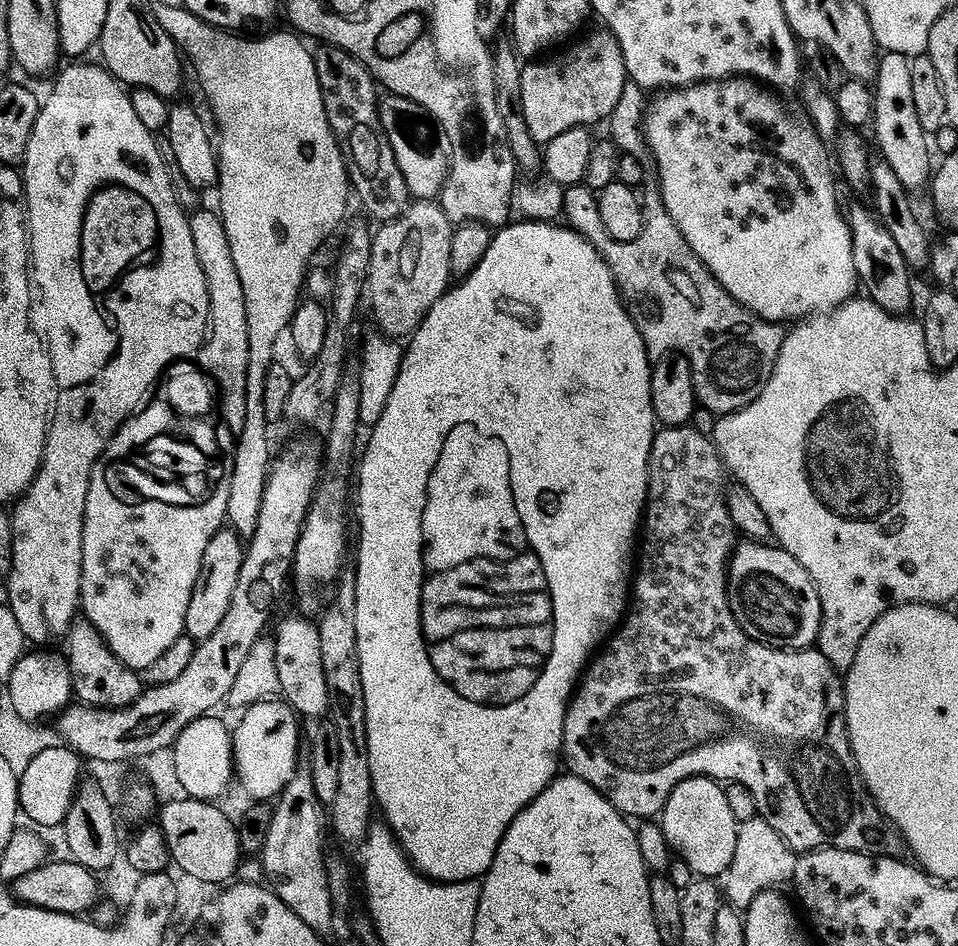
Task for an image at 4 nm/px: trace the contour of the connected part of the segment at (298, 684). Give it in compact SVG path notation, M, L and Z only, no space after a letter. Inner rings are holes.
M307 615L288 616L276 628L274 666L278 669L280 696L292 711L304 716L320 716L329 711L330 701L326 674L322 670L322 646L318 642L318 627Z

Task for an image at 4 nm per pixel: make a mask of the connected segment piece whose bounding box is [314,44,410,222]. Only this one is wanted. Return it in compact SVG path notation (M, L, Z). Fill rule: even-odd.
M324 44L320 49L315 49L314 59L326 118L347 163L351 165L350 184L355 195L357 192L364 203L363 211L376 222L396 220L408 209L410 203L408 186L394 156L390 138L380 121L377 93L364 93L364 76L366 80L364 63L332 44Z

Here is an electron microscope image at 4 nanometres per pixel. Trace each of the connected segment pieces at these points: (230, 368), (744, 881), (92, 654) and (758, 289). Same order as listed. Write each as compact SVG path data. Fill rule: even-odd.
M193 211L188 221L194 234L194 248L198 250L198 260L202 262L210 294L210 327L198 353L201 364L199 367L218 385L218 392L222 397L223 418L229 428L236 430L239 429L246 414L244 387L248 369L248 327L242 282L238 282L238 274L230 258L224 221L219 215L215 211L196 213Z
M764 819L743 820L737 825L736 848L728 871L723 875L722 892L727 900L738 910L748 908L759 893L779 883L789 881L796 865L795 851L788 847L781 836Z
M76 618L68 627L67 636L63 637L62 655L68 662L69 674L72 676L72 691L75 699L81 704L90 704L94 708L124 708L133 704L140 697L142 691L142 676L139 671L123 662L108 649L107 642L102 638L100 631L86 618Z
M730 76L726 80L701 80L699 84L685 84L683 88L660 90L653 96L656 97L647 101L642 127L647 151L652 151L652 160L656 163L654 174L660 179L660 193L666 206L666 214L670 214L674 226L678 228L690 250L720 283L722 290L726 290L730 298L746 306L746 310L750 310L761 320L773 322L796 322L813 314L831 312L845 300L853 299L855 292L852 291L857 291L858 281L846 212L842 207L842 200L840 204L839 198L836 197L836 180L832 177L834 168L832 164L828 165L829 149L828 152L824 149L827 148L826 142L816 133L816 125L807 115L800 110L791 112L776 97L779 95L773 94L765 85L747 76Z

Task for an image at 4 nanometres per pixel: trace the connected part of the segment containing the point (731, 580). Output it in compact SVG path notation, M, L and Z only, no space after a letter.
M741 539L733 547L728 558L726 569L728 578L728 605L734 614L734 622L742 626L742 630L750 638L768 644L771 648L810 648L815 645L816 635L820 629L820 599L818 590L806 574L806 570L798 562L798 558L790 555L785 548L772 542Z

